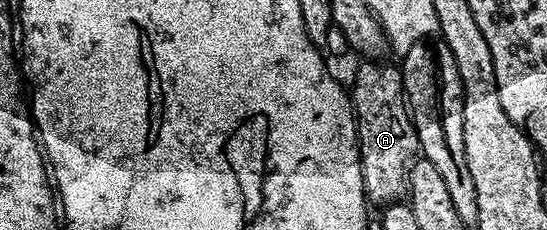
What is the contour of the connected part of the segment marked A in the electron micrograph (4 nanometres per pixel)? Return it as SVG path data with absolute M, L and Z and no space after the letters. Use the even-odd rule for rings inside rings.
M379 61L362 63L365 64L358 67L351 88L351 100L359 139L363 191L372 206L391 206L408 198L410 167L418 156L421 136L407 109L402 70L398 66L381 65Z

